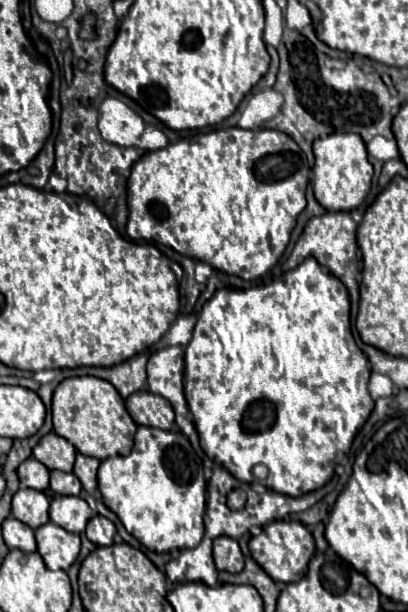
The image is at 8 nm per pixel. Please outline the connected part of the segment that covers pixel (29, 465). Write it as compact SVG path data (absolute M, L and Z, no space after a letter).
M27 458L17 468L17 474L21 480L21 488L35 488L41 492L49 488L49 470L37 458Z

